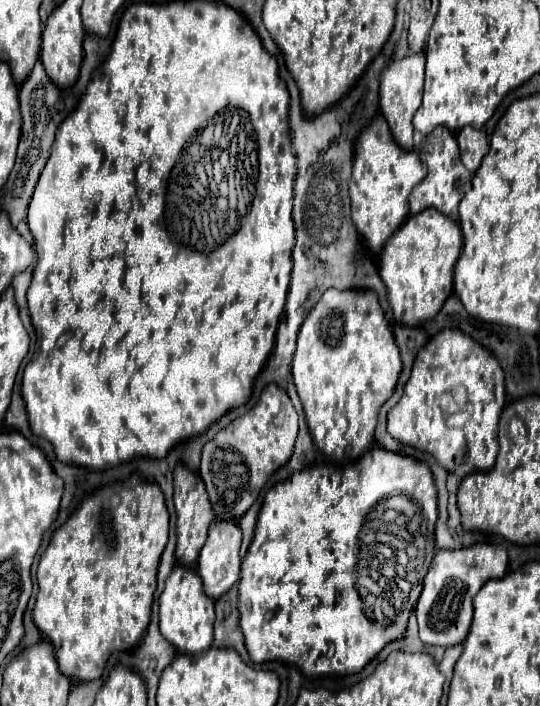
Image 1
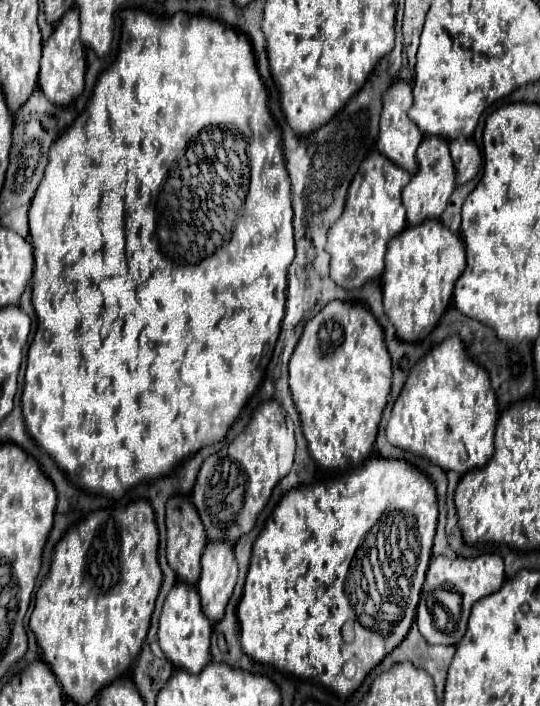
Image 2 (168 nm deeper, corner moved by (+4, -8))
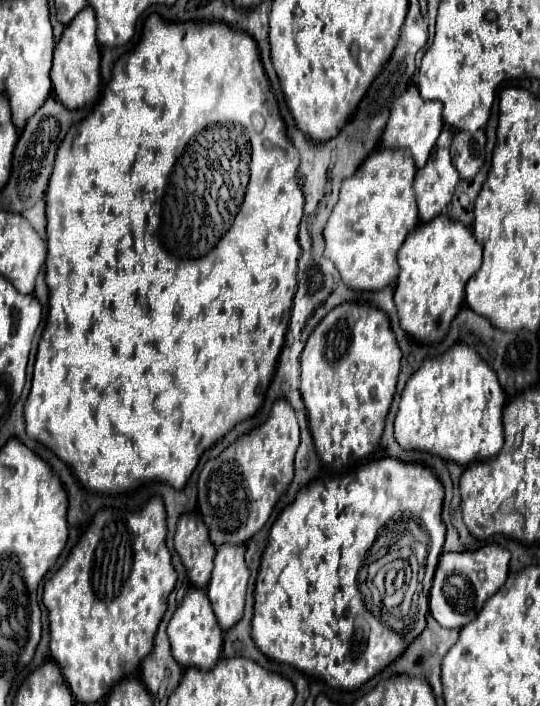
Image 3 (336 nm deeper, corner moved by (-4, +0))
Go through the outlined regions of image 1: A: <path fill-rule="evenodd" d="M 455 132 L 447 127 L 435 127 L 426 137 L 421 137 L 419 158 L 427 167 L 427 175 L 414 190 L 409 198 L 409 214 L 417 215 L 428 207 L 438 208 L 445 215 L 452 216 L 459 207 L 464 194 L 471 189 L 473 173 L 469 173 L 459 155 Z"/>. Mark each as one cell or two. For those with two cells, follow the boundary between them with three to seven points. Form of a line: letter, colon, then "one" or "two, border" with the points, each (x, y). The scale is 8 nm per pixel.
A: one

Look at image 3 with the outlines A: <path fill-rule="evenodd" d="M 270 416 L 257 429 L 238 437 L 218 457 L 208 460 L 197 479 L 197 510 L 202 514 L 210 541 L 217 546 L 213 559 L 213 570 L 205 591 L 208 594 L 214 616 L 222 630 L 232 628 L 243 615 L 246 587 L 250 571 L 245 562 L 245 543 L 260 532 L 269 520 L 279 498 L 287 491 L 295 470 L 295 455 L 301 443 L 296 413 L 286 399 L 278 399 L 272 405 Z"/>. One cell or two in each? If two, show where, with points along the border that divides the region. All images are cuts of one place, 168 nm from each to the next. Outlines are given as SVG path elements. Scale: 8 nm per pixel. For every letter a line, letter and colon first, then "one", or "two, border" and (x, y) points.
A: two, border (243, 545), (232, 545), (225, 542), (217, 546)

